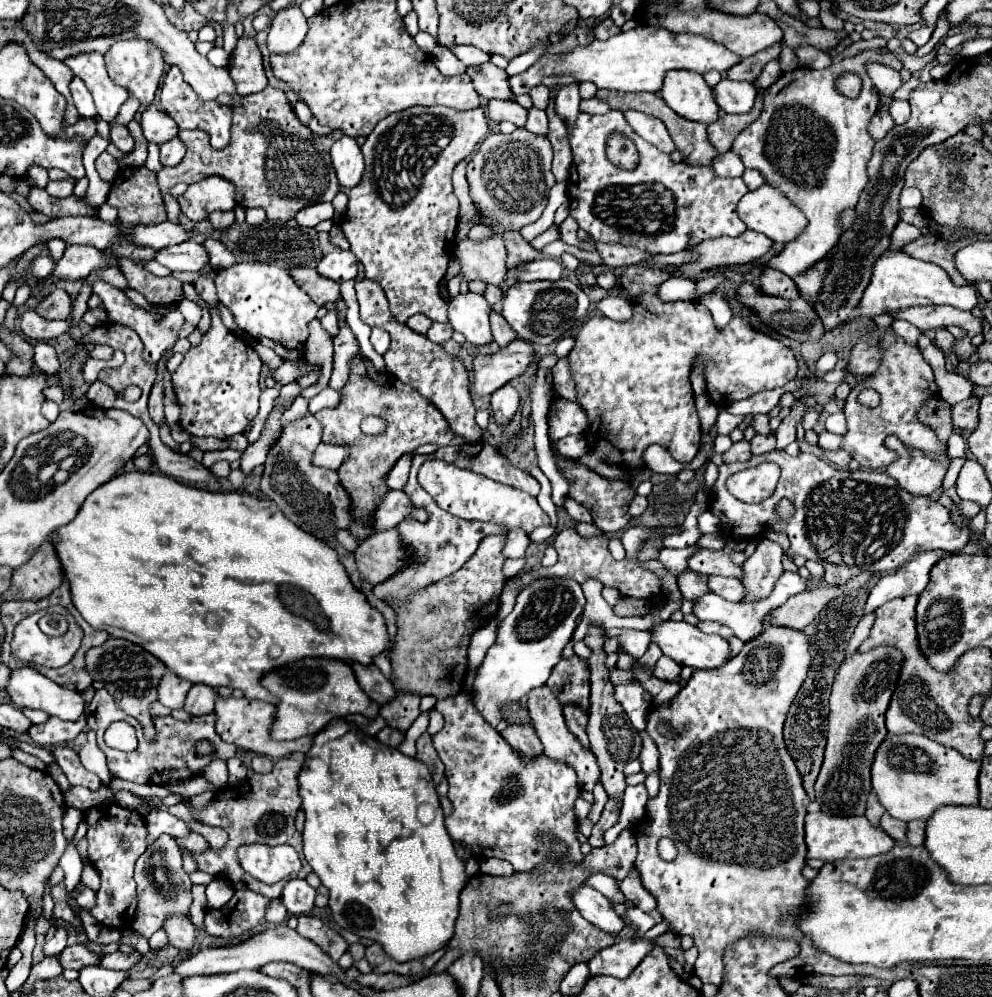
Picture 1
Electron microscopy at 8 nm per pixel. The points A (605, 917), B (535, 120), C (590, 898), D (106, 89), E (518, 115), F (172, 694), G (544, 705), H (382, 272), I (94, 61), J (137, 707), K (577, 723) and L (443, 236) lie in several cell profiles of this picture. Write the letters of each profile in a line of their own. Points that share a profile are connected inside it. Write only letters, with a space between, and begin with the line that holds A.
A C
B
D I
E
F
G
H L
J
K

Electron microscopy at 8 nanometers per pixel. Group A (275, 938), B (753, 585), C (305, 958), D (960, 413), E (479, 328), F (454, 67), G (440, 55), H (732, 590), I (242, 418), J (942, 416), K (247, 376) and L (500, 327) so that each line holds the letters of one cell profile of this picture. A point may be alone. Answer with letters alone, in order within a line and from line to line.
A C
B
D
E
F G
H
I K
J
L

